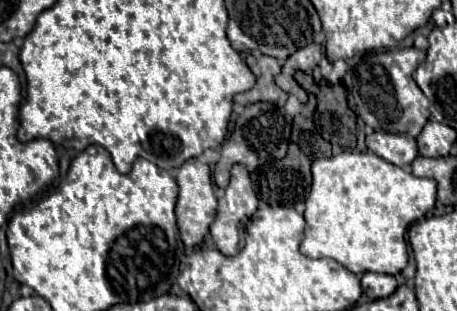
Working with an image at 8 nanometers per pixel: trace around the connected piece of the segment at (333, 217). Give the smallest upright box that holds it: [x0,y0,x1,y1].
[301,152,437,275]

